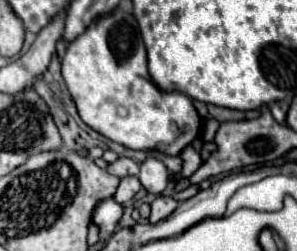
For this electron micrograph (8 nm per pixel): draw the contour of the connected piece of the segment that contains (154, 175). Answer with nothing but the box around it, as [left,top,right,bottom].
[138,157,168,195]

